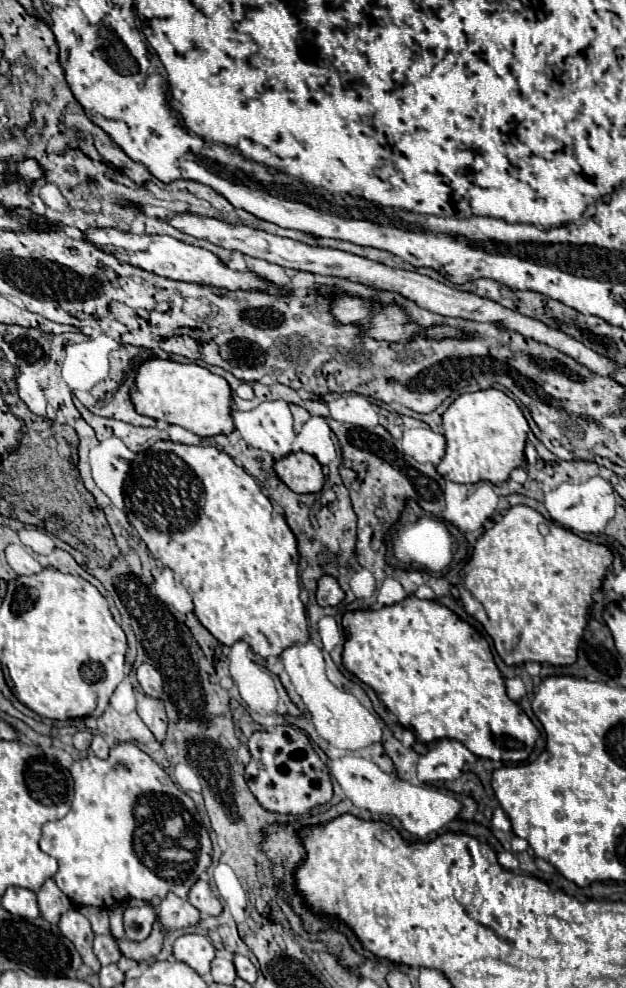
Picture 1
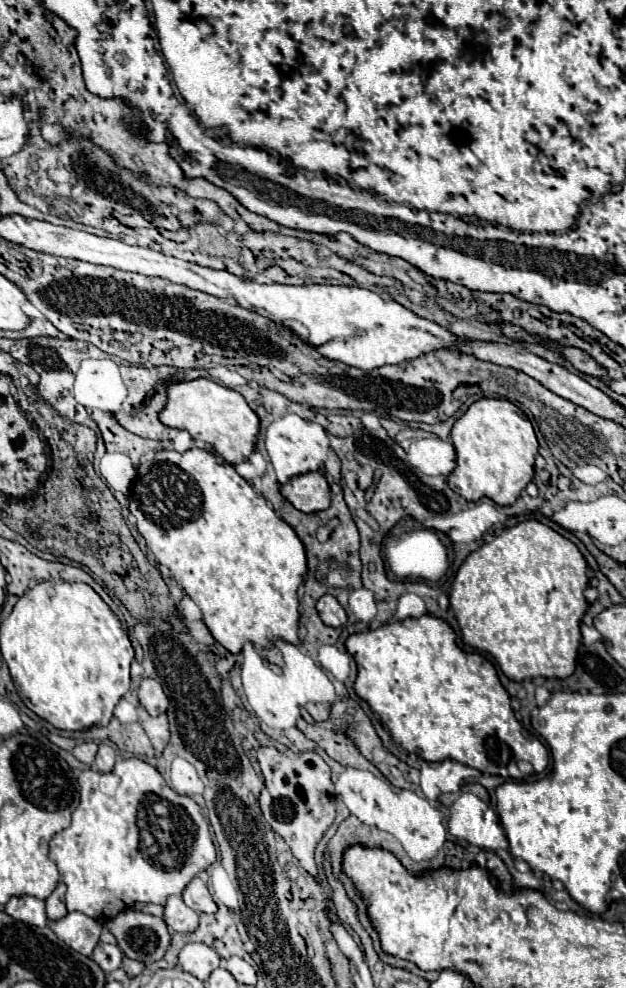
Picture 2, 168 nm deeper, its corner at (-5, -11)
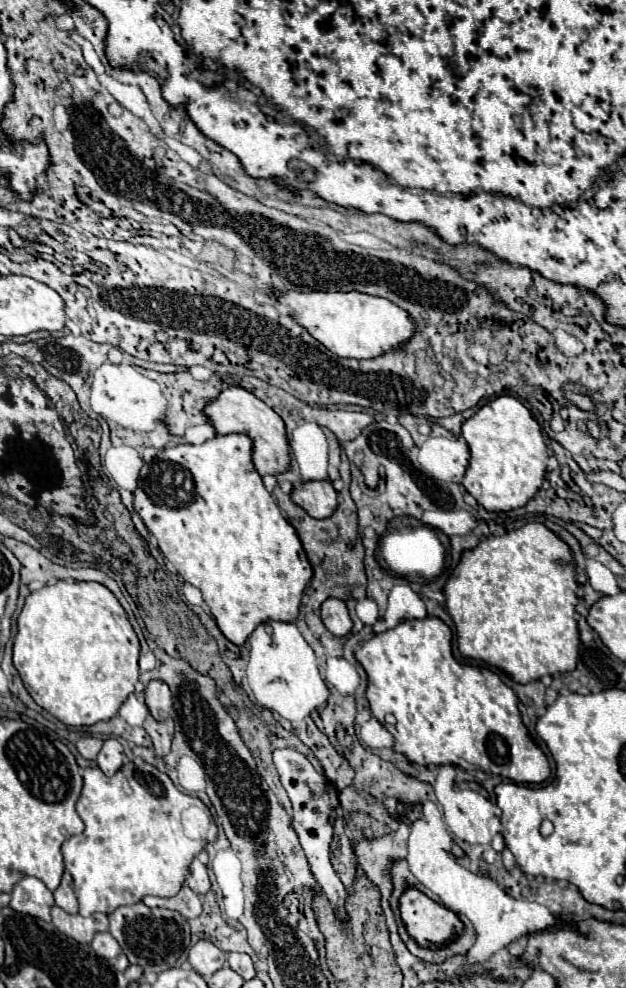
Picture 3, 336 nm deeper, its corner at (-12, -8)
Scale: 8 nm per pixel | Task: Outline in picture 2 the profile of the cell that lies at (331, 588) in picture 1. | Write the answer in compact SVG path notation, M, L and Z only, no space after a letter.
M323 595L317 601L317 611L319 611L319 617L323 619L323 623L329 627L341 627L347 621L345 609L339 605L339 601L333 595Z

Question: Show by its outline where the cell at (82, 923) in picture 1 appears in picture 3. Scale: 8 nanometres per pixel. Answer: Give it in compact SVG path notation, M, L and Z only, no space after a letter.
M54 906L52 908L52 924L68 938L72 938L80 944L88 944L88 942L92 942L96 932L108 930L108 916L92 914L92 916L84 918L80 914L68 914L62 908Z

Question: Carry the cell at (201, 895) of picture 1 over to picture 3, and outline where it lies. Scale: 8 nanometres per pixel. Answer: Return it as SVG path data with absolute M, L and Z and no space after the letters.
M194 858L194 862L190 864L190 874L186 876L186 884L200 896L204 896L210 890L210 878L208 878L208 868Z

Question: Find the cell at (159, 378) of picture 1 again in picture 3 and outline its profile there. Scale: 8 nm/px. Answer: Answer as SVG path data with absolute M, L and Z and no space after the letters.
M232 386L232 388L220 392L220 396L204 408L204 414L216 428L216 434L238 432L238 434L246 434L254 440L252 458L254 458L254 466L260 472L260 476L266 476L266 474L276 476L290 468L290 444L288 444L284 420L270 406L266 406L260 398L256 398L248 390L244 390L240 386Z

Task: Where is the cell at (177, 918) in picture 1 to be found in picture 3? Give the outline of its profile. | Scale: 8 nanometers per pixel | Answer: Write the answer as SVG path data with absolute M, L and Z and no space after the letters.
M186 884L182 886L182 890L172 896L172 898L158 898L158 896L146 896L144 904L150 908L168 908L168 910L176 910L180 912L184 918L196 918L202 912L202 902L200 896L196 892L192 892Z

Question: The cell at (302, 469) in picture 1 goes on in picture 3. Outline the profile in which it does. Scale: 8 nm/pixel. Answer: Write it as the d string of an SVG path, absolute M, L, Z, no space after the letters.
M320 480L320 482L302 482L292 490L292 500L304 508L312 518L324 520L334 514L338 502L338 494L332 488L330 480Z

